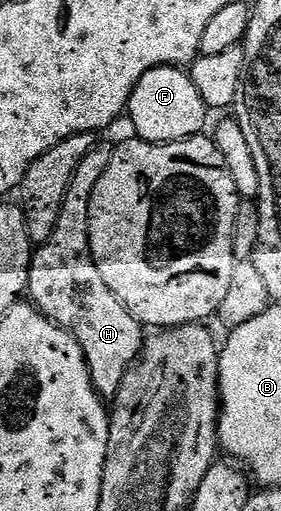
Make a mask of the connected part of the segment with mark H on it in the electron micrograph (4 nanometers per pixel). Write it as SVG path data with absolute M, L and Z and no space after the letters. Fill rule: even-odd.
M99 142L94 150L81 158L81 166L77 166L71 175L53 234L34 249L27 283L30 303L41 315L77 338L95 388L104 398L113 398L118 393L125 374L138 360L145 339L144 325L139 324L121 298L105 286L105 278L101 278L101 270L97 270L89 242L89 202L93 190L97 190L97 182L101 182L105 170L109 170L112 151L112 145Z

